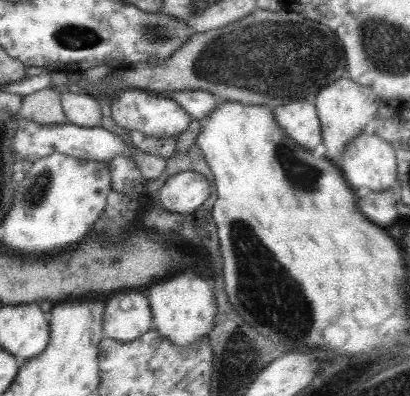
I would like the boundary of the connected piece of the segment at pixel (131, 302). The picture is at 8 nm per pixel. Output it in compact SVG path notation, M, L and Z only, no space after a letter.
M147 288L115 291L105 298L102 335L118 342L128 342L150 329L151 314Z

